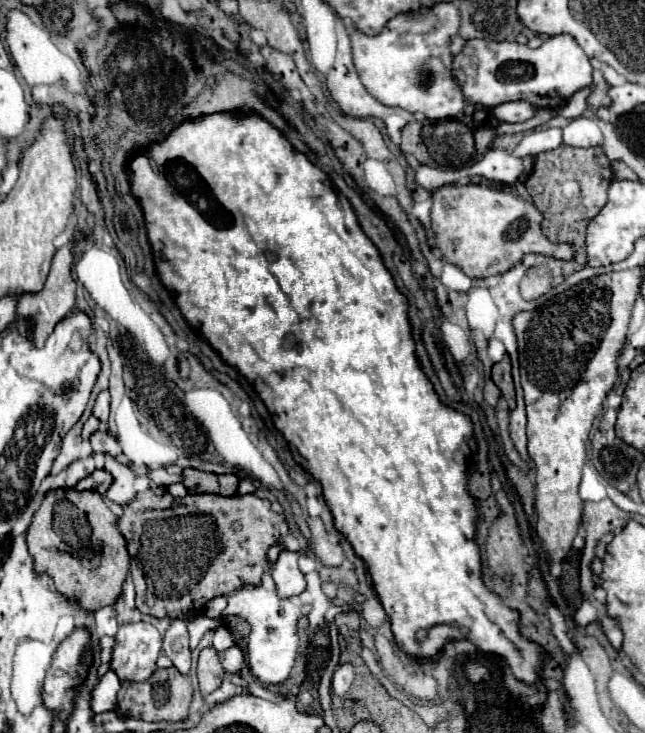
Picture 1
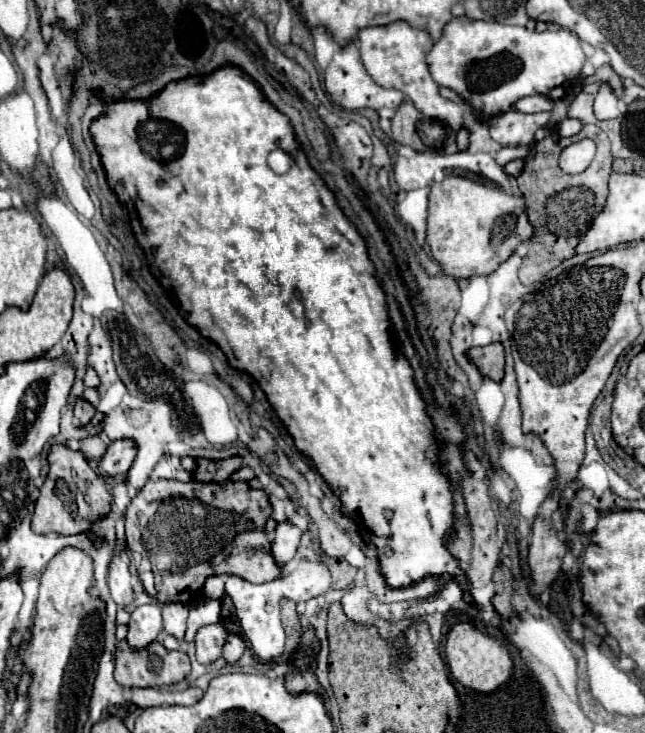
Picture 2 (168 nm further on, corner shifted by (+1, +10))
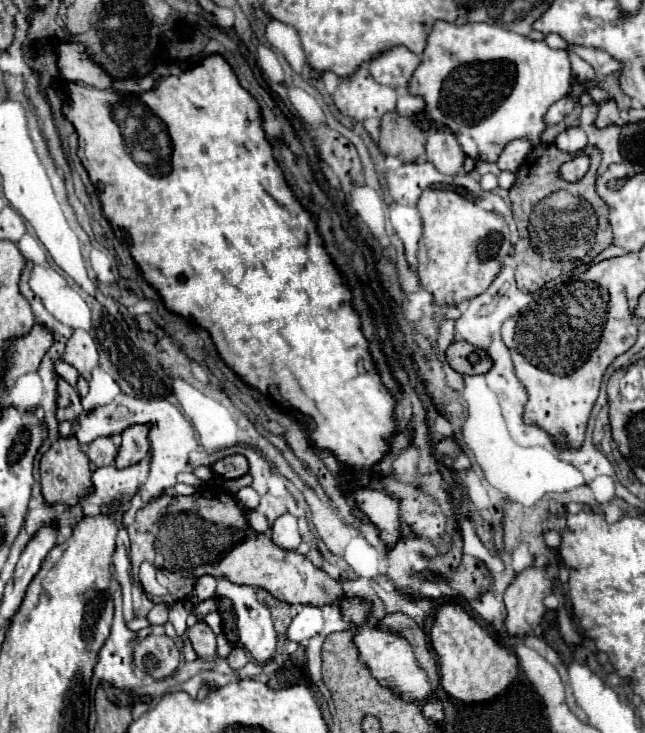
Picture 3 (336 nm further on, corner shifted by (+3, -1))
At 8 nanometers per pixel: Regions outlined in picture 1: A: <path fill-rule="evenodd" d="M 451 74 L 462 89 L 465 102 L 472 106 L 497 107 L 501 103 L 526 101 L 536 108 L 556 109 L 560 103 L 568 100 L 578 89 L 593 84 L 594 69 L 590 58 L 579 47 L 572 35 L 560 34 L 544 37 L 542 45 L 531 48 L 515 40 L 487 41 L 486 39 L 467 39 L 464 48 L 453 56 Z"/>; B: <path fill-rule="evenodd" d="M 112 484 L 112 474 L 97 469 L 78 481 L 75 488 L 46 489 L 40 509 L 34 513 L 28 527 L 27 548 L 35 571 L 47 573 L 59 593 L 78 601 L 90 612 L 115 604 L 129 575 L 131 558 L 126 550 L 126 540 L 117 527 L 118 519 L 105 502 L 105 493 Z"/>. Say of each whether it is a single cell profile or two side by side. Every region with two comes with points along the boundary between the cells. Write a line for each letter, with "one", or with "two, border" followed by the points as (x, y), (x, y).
A: one
B: two, border (75, 488), (78, 490), (96, 491), (104, 497)

